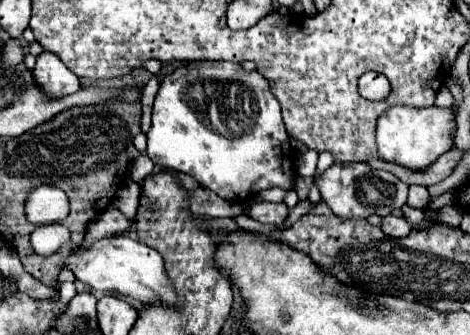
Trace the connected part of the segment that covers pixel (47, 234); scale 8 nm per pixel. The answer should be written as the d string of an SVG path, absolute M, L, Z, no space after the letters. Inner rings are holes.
M43 224L37 226L35 232L31 234L31 244L37 254L49 256L59 250L63 242L69 240L69 230L63 224Z

